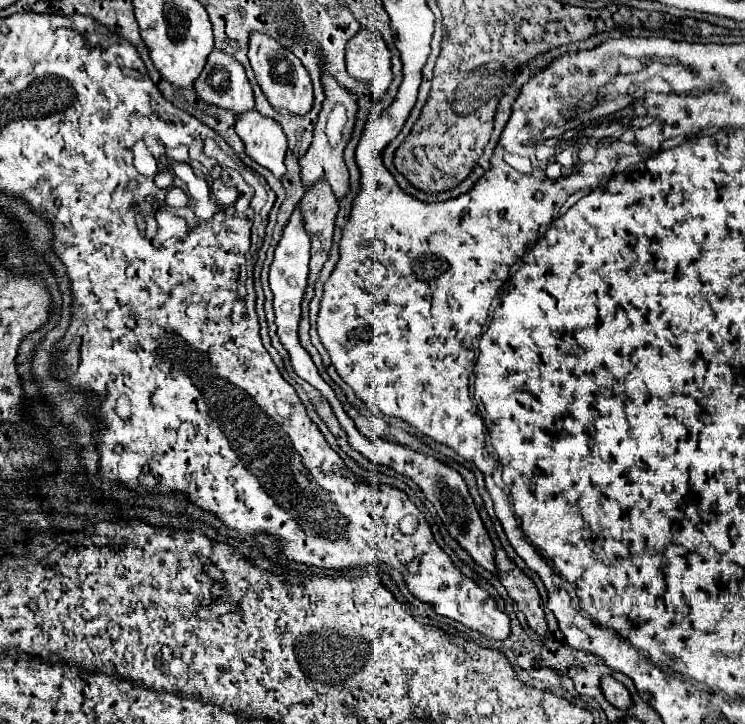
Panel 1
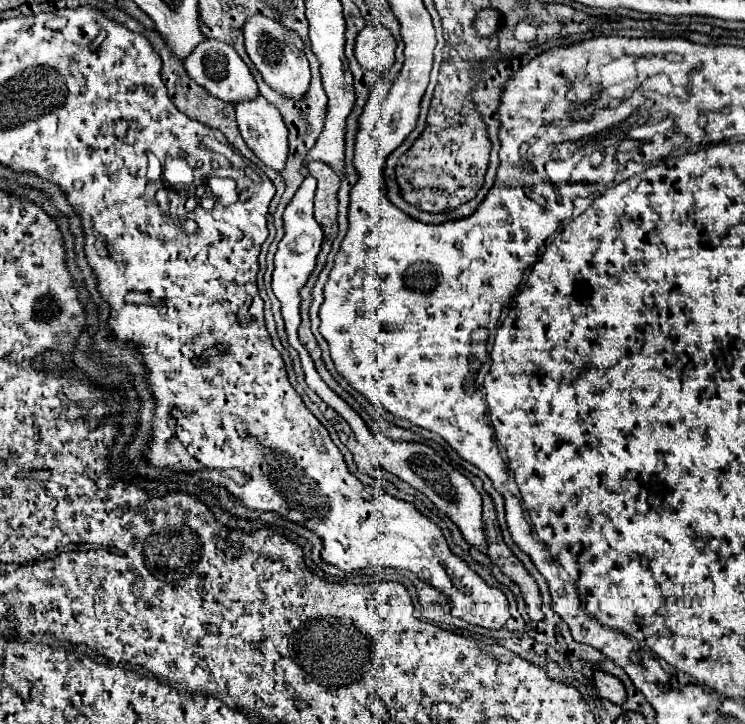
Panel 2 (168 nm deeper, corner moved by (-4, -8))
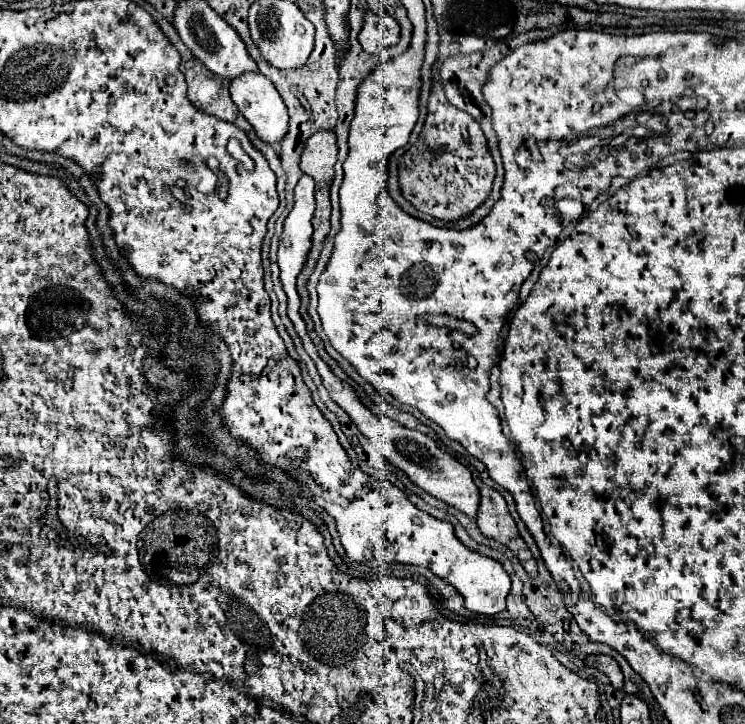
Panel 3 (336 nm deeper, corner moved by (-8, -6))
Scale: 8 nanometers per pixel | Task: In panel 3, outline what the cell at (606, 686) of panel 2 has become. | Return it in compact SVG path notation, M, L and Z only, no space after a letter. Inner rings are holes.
M604 654L588 656L586 658L586 666L598 668L600 672L604 672L610 678L610 682L612 682L614 688L622 688L622 670L620 670L618 662L612 656L604 656Z

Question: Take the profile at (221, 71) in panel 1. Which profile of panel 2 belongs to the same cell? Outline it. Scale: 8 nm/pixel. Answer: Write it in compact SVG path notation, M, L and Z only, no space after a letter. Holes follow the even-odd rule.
M204 40L204 44L198 44L194 48L194 52L188 56L188 60L184 62L184 68L188 72L188 76L198 82L200 86L204 86L204 90L224 102L230 104L240 104L240 100L254 100L258 96L258 86L254 82L254 76L250 74L248 66L244 64L244 60L236 54L236 50L224 42L218 40Z

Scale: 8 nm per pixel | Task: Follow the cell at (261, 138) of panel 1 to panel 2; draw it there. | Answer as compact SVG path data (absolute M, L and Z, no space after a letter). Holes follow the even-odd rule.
M258 96L256 100L242 102L236 106L236 120L238 120L238 128L244 142L262 160L262 164L274 168L276 172L282 172L288 158L288 128L280 112L276 112L276 108L266 98Z

